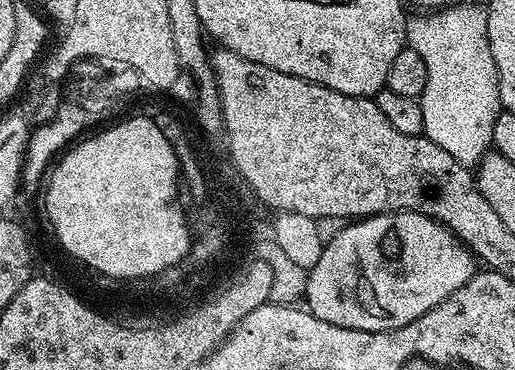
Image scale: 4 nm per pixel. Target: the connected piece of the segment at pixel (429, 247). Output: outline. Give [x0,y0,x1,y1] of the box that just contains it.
[307,211,478,331]

